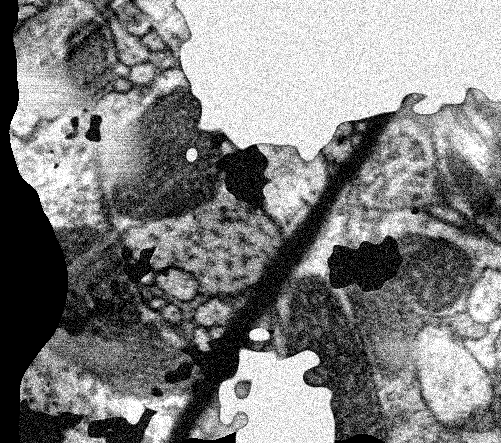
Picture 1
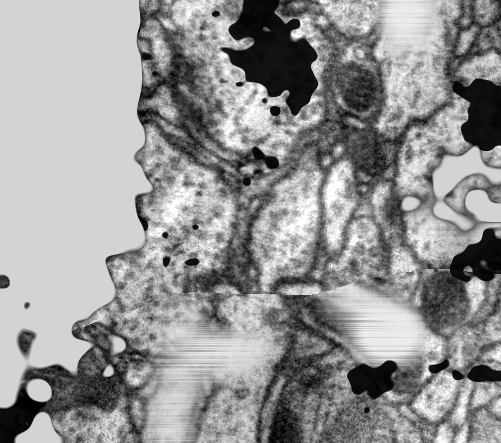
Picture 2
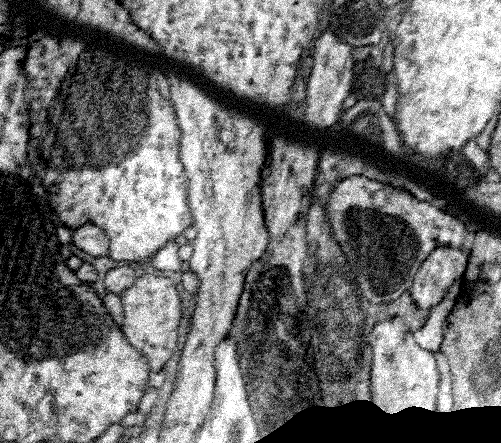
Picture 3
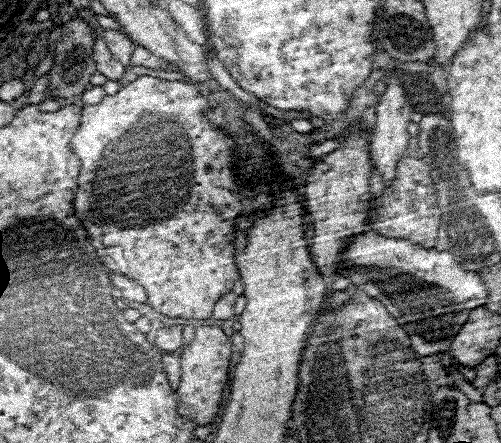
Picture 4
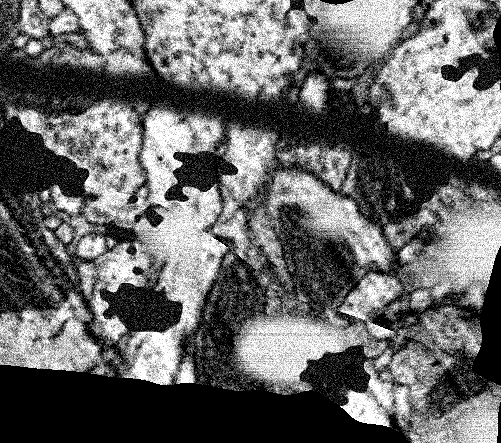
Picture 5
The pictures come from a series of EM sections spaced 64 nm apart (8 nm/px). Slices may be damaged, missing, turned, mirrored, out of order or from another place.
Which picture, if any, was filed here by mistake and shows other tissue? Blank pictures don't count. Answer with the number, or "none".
none

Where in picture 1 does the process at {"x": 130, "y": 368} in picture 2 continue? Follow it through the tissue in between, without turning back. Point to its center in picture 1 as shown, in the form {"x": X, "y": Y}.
{"x": 219, "y": 311}

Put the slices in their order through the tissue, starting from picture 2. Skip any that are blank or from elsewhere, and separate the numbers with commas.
2, 4, 5, 3, 1

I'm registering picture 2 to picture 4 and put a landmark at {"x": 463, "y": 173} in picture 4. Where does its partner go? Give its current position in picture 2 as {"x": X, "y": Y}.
{"x": 409, "y": 236}

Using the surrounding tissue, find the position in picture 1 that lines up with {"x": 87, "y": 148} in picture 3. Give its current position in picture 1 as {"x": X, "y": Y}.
{"x": 162, "y": 196}

